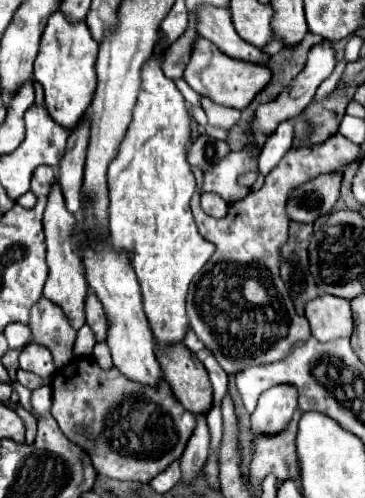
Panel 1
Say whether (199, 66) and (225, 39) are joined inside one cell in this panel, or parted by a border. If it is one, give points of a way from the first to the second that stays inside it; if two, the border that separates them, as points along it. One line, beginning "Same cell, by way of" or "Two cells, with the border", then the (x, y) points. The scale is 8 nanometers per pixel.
Two cells, with the border (200, 37), (210, 40), (220, 52), (231, 56), (234, 60), (243, 60), (252, 64), (267, 66)

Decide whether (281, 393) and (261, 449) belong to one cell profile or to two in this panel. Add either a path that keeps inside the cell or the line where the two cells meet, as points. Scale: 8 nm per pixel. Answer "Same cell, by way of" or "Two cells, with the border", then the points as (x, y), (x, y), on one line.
Two cells, with the border (251, 431), (254, 431), (257, 435), (277, 435), (287, 427), (295, 411), (299, 409)

